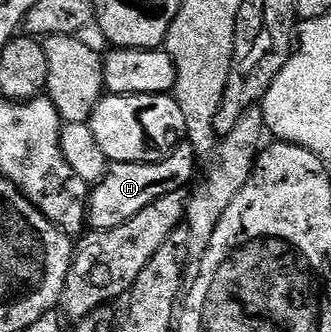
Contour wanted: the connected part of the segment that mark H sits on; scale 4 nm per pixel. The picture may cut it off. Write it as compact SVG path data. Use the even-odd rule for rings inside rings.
M183 144L176 147L162 162L116 162L88 194L88 226L90 230L111 230L124 224L136 212L148 208L152 200L168 196L168 192L189 187L196 178L194 147Z

